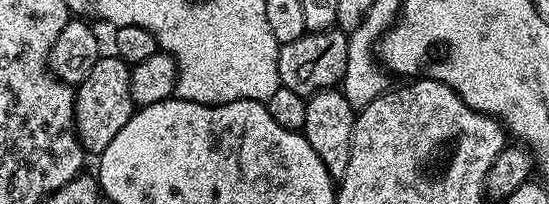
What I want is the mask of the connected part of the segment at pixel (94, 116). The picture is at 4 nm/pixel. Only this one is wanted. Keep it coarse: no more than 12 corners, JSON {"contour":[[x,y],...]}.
{"contour":[[102,56],[75,87],[72,119],[98,156],[134,112],[130,67]]}

